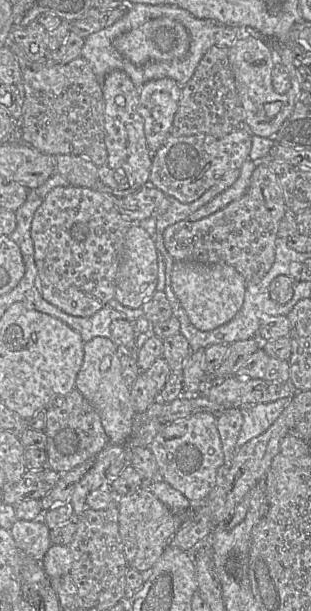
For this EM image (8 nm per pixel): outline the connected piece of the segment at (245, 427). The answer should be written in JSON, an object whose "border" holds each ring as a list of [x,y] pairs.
{"border":[[[287,397],[268,403],[240,406],[244,421],[237,439],[237,447],[264,433],[278,419],[292,399],[293,397]]]}

